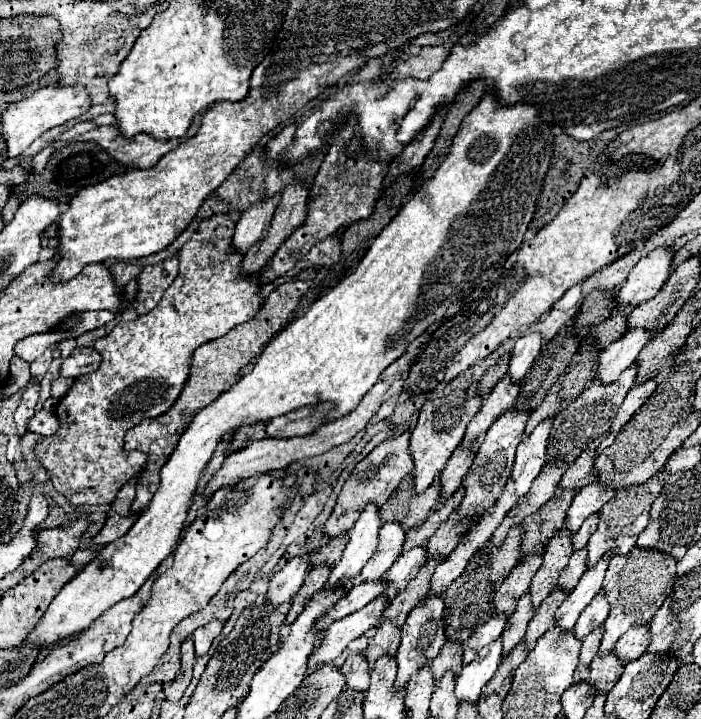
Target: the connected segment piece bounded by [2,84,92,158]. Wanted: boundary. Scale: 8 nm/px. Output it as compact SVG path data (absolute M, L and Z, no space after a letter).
M82 84L46 86L46 88L36 90L32 96L10 104L6 112L2 114L2 136L8 144L8 158L20 156L40 134L82 116L84 112L90 110L90 106L92 106L92 100L88 96L88 90Z

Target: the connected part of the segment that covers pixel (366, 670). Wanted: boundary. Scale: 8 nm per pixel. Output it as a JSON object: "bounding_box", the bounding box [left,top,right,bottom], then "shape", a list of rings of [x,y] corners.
{"bounding_box":[342,652,370,692],"shape":[[[352,652],[344,666],[342,666],[342,674],[346,676],[346,686],[354,688],[358,692],[366,692],[368,684],[370,684],[370,664],[368,660],[362,656],[362,652]]]}

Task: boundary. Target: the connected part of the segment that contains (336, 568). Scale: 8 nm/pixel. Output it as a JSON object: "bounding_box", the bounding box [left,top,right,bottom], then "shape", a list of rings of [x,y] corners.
{"bounding_box":[326,504,382,590],"shape":[[[368,504],[364,512],[360,514],[356,526],[348,532],[350,542],[342,554],[342,560],[332,566],[330,578],[326,582],[326,590],[334,586],[346,586],[350,588],[354,582],[354,576],[360,574],[364,564],[372,558],[376,546],[378,546],[378,530],[382,526],[380,510],[376,504]]]}

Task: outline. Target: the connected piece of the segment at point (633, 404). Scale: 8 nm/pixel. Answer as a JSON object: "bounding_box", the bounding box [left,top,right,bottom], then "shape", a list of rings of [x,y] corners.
{"bounding_box":[598,378,658,454],"shape":[[[652,378],[652,380],[648,380],[646,384],[634,384],[632,386],[632,390],[628,392],[628,396],[626,396],[626,400],[622,402],[622,406],[618,408],[618,414],[616,414],[616,420],[614,420],[614,424],[610,426],[610,434],[608,434],[608,438],[600,444],[600,450],[598,450],[598,454],[602,452],[602,450],[606,450],[610,444],[612,444],[612,440],[614,440],[614,436],[620,432],[620,428],[636,414],[636,410],[652,396],[652,392],[656,390],[656,386],[658,386],[658,382],[656,382],[656,378]]]}

